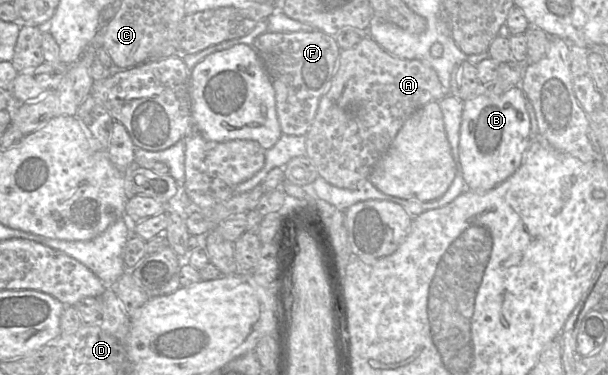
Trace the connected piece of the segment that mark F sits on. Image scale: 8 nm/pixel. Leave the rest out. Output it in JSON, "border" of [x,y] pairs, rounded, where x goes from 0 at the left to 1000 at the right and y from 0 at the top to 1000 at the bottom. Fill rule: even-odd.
{"border":[[[530,83],[442,88],[426,93],[416,125],[452,240],[456,315],[464,357],[503,363],[528,259],[539,243],[559,152],[551,99]]]}

